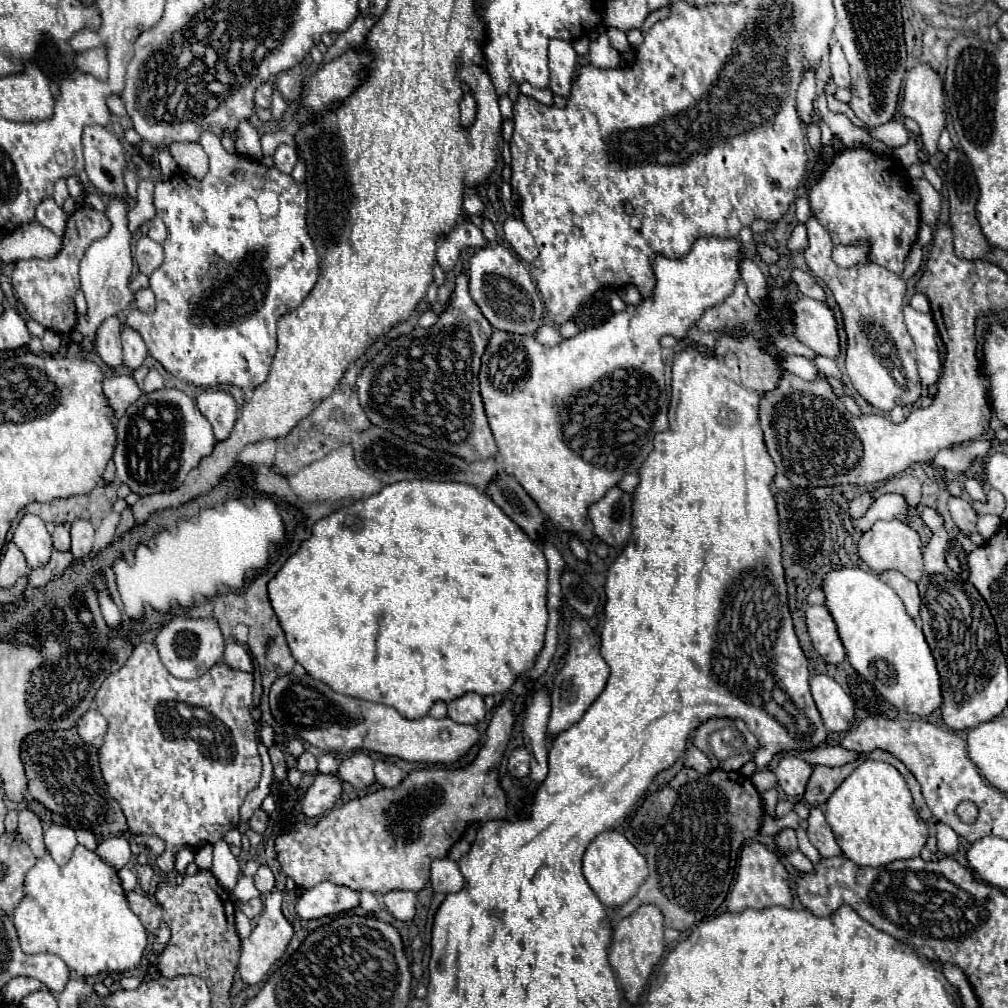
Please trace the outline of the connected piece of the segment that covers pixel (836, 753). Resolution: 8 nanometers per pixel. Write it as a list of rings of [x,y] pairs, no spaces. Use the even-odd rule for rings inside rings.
[[[836,745],[836,747],[816,747],[812,751],[804,751],[804,753],[798,753],[798,751],[792,751],[792,755],[798,755],[798,757],[804,757],[808,763],[812,765],[828,765],[828,767],[838,767],[838,765],[846,765],[846,763],[852,763],[856,759],[860,759],[864,753],[858,753],[858,751],[850,751],[842,745]]]

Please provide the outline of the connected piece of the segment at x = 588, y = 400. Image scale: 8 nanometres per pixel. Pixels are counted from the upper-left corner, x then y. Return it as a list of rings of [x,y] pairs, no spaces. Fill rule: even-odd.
[[[702,237],[694,242],[692,249],[688,255],[684,255],[682,259],[666,259],[666,257],[658,257],[654,259],[654,271],[656,271],[656,289],[654,289],[654,297],[648,299],[644,297],[644,301],[640,305],[628,305],[628,309],[624,313],[616,313],[610,321],[606,321],[600,327],[594,329],[586,329],[580,331],[576,337],[572,339],[564,339],[560,345],[556,347],[544,347],[540,345],[534,337],[520,337],[520,335],[512,335],[506,331],[494,331],[488,347],[482,355],[482,369],[480,369],[480,391],[482,391],[482,401],[484,401],[484,409],[486,409],[486,417],[492,429],[492,435],[496,439],[498,445],[498,453],[502,457],[502,469],[508,475],[514,475],[518,479],[518,483],[526,489],[526,493],[538,503],[538,507],[550,517],[550,521],[554,523],[556,529],[562,531],[572,531],[578,533],[582,539],[592,539],[592,523],[588,517],[588,505],[596,503],[598,499],[602,499],[606,495],[606,491],[610,487],[614,487],[626,473],[636,473],[642,463],[646,461],[646,457],[650,455],[650,451],[654,449],[652,441],[656,433],[662,433],[668,429],[668,393],[664,387],[664,363],[662,353],[660,351],[660,339],[664,335],[672,335],[672,337],[686,337],[688,329],[694,327],[694,323],[702,317],[702,313],[710,307],[716,307],[718,303],[722,303],[730,291],[734,291],[736,283],[740,281],[738,275],[738,263],[742,263],[744,259],[744,251],[742,251],[742,243],[738,239],[720,239],[720,237]]]

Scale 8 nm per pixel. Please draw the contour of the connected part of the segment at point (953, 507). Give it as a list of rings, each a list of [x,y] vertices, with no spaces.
[[[952,497],[950,503],[948,503],[948,509],[950,509],[950,515],[954,519],[954,523],[960,527],[960,531],[976,545],[976,547],[982,547],[986,543],[986,539],[978,533],[976,529],[976,511],[972,509],[972,505],[968,501],[964,501],[962,497]]]

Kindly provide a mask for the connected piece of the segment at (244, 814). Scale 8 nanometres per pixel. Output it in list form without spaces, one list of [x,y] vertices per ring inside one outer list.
[[[258,741],[258,753],[262,757],[262,777],[260,777],[260,783],[254,791],[250,791],[250,795],[246,795],[242,807],[240,807],[240,823],[238,823],[238,831],[242,833],[242,851],[248,851],[250,849],[250,841],[248,841],[248,835],[246,835],[246,829],[248,829],[248,819],[252,817],[252,813],[256,809],[260,809],[264,797],[270,793],[270,785],[272,785],[272,763],[270,763],[270,757],[268,757],[268,749]]]

